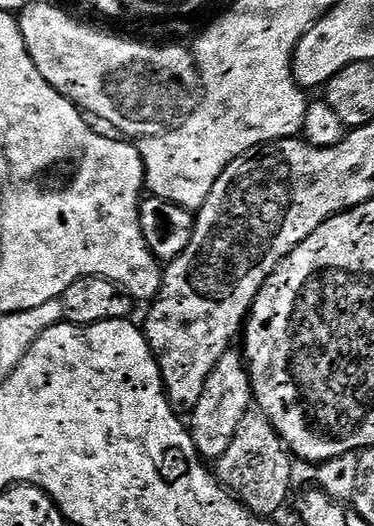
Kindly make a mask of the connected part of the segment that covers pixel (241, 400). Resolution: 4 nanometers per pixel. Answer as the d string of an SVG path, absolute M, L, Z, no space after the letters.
M231 348L219 359L203 386L201 397L190 412L192 418L188 420L188 429L201 459L215 462L229 449L230 442L233 441L242 418L248 414L253 400L249 369L243 355Z

